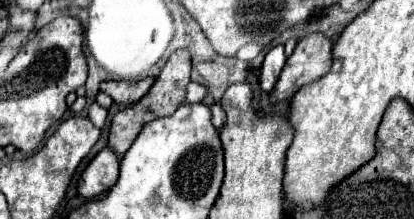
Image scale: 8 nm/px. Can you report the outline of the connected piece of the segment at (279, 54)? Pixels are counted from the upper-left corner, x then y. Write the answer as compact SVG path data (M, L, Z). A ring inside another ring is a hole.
M279 44L275 48L269 50L269 54L265 56L263 60L263 66L261 66L261 88L265 92L271 92L275 82L279 80L279 74L283 70L283 64L287 64L287 56L285 56L285 46Z

